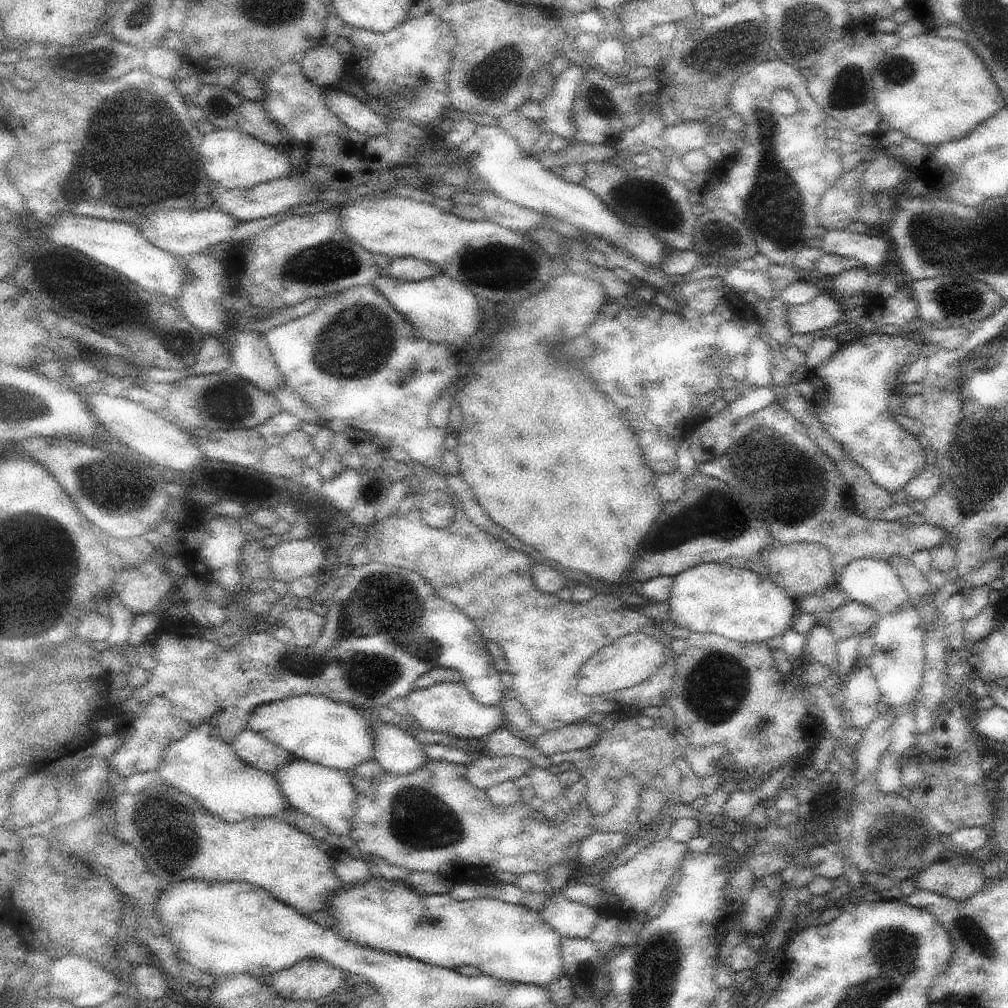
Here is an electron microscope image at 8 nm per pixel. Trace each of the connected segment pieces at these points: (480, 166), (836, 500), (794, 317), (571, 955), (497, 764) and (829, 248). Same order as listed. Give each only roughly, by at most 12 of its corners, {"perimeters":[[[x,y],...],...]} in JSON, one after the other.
{"perimeters":[[[499,124],[459,155],[508,202],[565,220],[644,264],[667,248],[585,186],[557,177]],[[780,401],[740,417],[698,469],[736,488],[776,541],[910,559],[932,524],[869,521]],[[821,292],[787,305],[793,333],[828,330],[844,320],[838,298]],[[562,937],[564,975],[578,999],[611,998],[607,963],[591,937]],[[481,754],[468,780],[482,790],[516,781],[536,767],[524,757]],[[832,229],[825,253],[861,260],[876,272],[887,263],[880,235]]]}

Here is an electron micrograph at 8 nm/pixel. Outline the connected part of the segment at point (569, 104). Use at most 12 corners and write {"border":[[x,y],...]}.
{"border":[[570,63],[542,104],[548,132],[568,141],[578,132],[574,102],[584,75]]}

